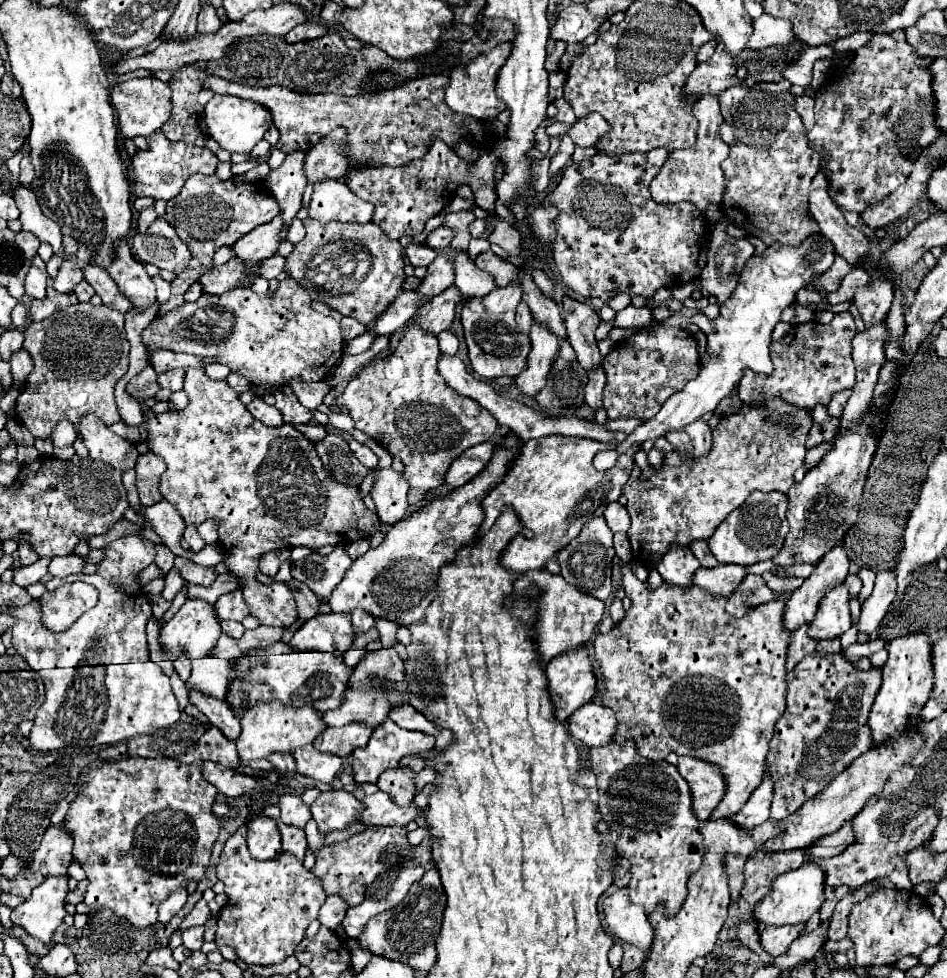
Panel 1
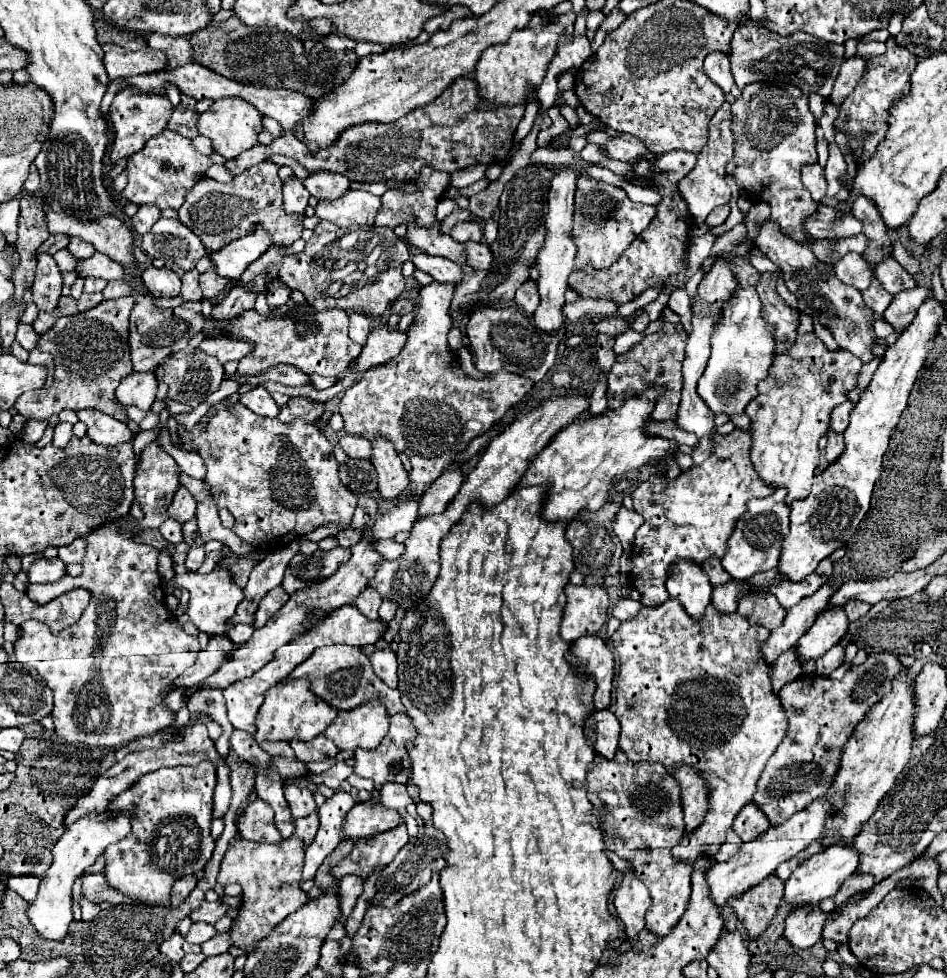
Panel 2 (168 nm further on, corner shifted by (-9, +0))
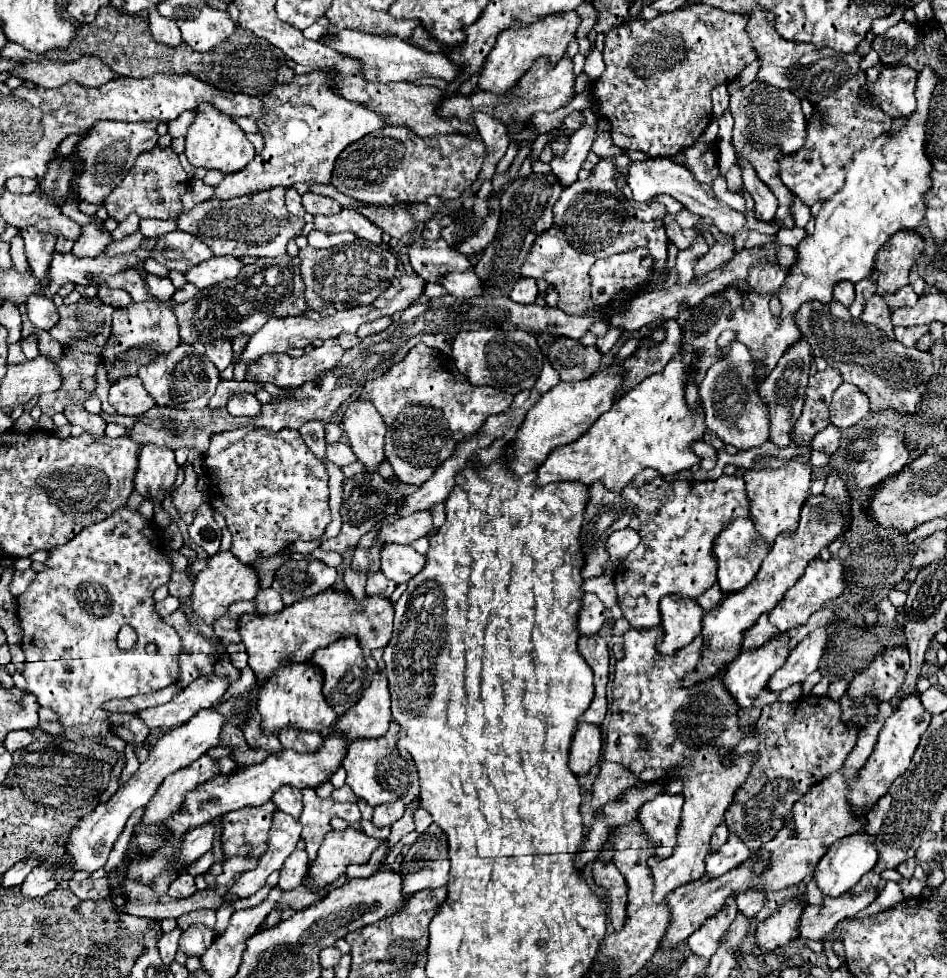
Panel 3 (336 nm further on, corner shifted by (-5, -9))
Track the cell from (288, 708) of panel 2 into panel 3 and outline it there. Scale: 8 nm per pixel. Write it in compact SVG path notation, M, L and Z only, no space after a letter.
M289 664L279 668L273 678L269 678L259 690L257 710L261 714L261 730L265 736L279 734L287 726L295 726L299 730L323 732L329 730L337 720L337 714L329 708L321 692L321 672L311 664Z

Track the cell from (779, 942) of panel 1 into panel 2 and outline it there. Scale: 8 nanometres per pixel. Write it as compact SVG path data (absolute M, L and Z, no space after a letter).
M801 907L801 909L795 909L795 911L787 917L787 921L785 921L785 939L787 939L791 945L801 947L801 949L813 947L815 943L821 941L821 931L823 931L825 923L835 917L835 913L837 913L837 907L835 907L835 911L831 911L831 913L823 913L819 907Z

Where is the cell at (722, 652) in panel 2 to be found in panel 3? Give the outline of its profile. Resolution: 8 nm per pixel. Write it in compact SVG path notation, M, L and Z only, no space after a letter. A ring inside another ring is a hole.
M661 624L645 630L631 628L623 634L625 656L615 664L611 720L605 744L605 760L627 766L643 782L665 780L669 770L675 772L675 778L683 780L685 806L681 814L679 844L669 858L649 860L655 878L653 898L657 902L663 902L669 892L699 880L705 874L705 858L711 852L711 836L715 828L725 822L729 804L733 804L737 790L759 758L759 754L749 752L733 756L733 760L725 764L741 740L757 736L753 724L747 728L739 726L739 704L723 684L729 664L725 664L721 672L709 680L683 686L683 678L693 674L701 660L701 650L705 646L703 636L697 636L691 644L673 654L661 654L657 650L661 640ZM643 742L647 746L643 746ZM721 748L727 748L729 752L721 754Z

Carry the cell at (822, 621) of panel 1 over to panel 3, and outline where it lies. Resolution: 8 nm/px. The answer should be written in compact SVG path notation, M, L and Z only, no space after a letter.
M817 628L811 634L807 634L805 640L791 650L787 662L771 676L767 688L781 692L797 682L803 682L811 672L819 668L821 656L827 648L827 640L827 628Z

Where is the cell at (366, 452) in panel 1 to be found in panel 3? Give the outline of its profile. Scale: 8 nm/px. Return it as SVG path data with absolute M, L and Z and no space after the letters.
M345 442L327 444L327 458L331 462L335 462L337 466L347 466L347 464L357 462L357 458L353 456L353 448L349 448L349 444L345 444Z

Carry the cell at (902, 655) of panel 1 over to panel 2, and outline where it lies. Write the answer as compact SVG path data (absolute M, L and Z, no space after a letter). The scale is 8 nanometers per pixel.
M907 673L893 681L893 689L889 695L877 703L869 715L857 725L853 735L843 747L841 767L837 771L837 779L833 779L829 791L825 795L845 795L845 807L841 807L841 815L833 815L829 823L825 823L825 835L821 835L821 843L829 845L835 841L851 843L855 835L861 831L861 825L875 813L883 795L893 789L897 775L911 761L911 745L913 745L913 683L909 683Z

